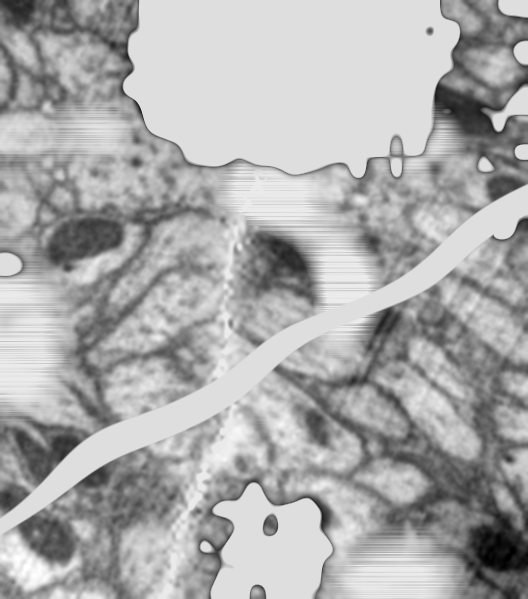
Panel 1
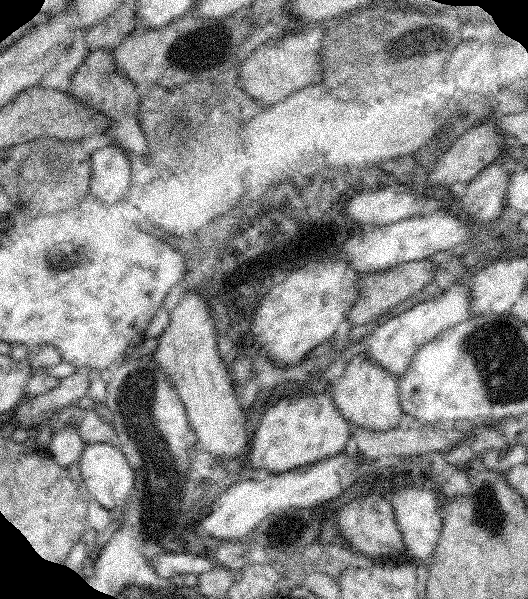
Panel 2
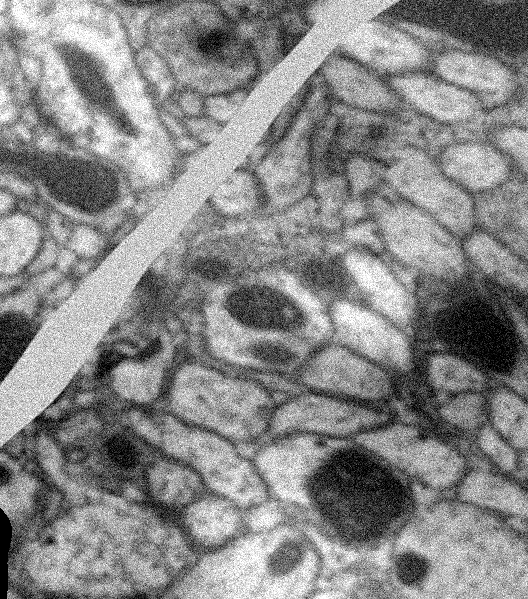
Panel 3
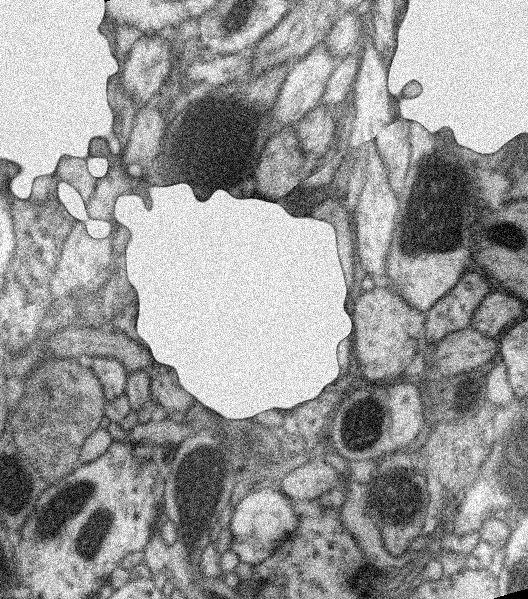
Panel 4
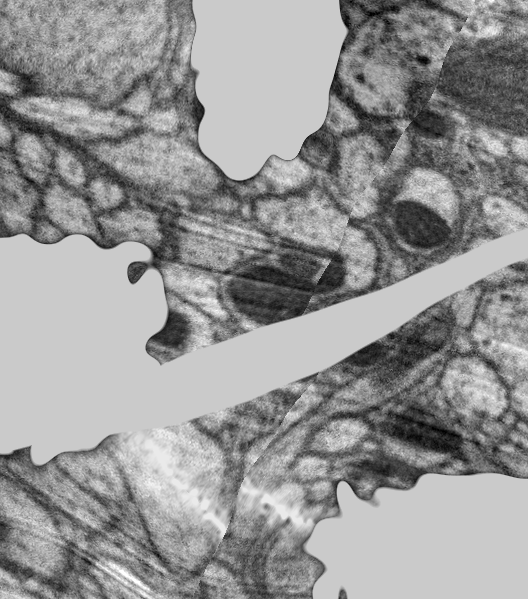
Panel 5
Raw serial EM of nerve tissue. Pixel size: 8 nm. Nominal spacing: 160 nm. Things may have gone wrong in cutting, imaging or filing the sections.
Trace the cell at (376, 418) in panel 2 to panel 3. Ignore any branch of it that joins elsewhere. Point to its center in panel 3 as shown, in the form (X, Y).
(307, 413)

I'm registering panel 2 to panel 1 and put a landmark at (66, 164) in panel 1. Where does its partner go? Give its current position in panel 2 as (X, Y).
(61, 361)

